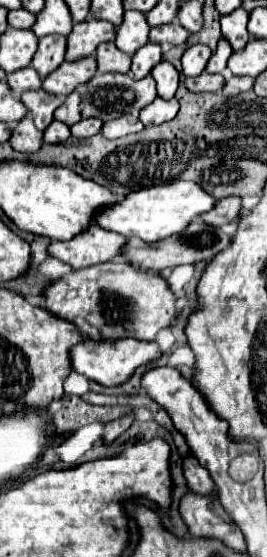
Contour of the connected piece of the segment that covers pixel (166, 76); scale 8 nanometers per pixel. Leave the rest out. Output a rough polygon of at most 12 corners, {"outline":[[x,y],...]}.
{"outline":[[169,61],[153,67],[159,97],[171,99],[179,83]]}

